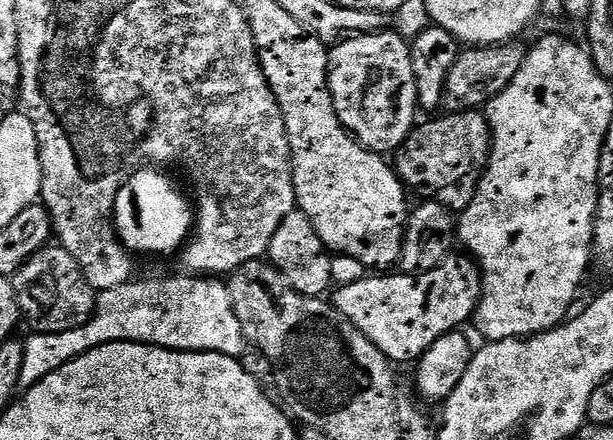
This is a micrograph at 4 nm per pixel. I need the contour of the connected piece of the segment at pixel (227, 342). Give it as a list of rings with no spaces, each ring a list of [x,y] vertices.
[[[208,276],[184,277],[188,278],[168,278],[157,286],[151,286],[151,281],[144,280],[139,284],[101,290],[96,299],[96,309],[86,324],[57,334],[29,333],[24,342],[20,386],[33,386],[78,355],[111,342],[144,342],[148,346],[164,346],[168,350],[214,352],[243,359],[246,347],[244,329],[242,324],[238,324],[227,285]]]

